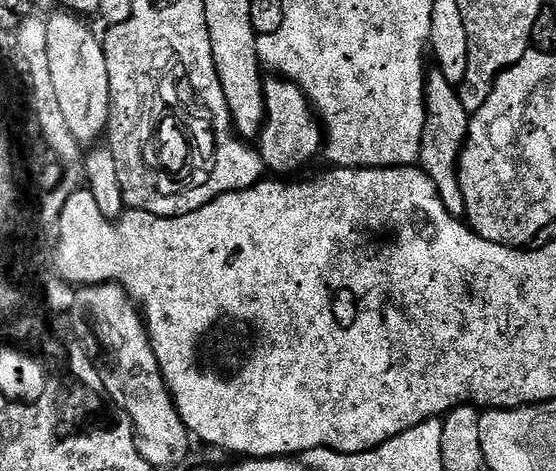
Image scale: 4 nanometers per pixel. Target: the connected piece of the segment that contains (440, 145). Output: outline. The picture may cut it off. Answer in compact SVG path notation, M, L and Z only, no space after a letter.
M438 69L427 72L424 84L424 132L420 146L419 166L434 181L440 199L449 214L460 217L464 215L464 198L460 189L458 164L464 141L468 138L468 120L470 112L460 100L457 88Z

